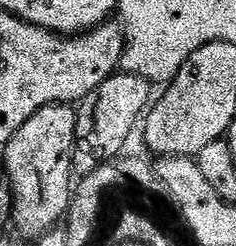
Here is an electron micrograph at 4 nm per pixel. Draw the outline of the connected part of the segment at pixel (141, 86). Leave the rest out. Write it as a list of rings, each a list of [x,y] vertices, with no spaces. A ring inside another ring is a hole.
[[[129,74],[109,76],[98,88],[97,93],[89,97],[88,105],[90,104],[91,110],[94,111],[94,120],[84,110],[78,112],[77,147],[80,149],[81,159],[83,156],[86,160],[94,160],[93,162],[113,161],[122,152],[121,148],[129,142],[134,127],[136,129],[139,127],[152,100],[150,91],[152,91],[150,81],[142,76]]]

